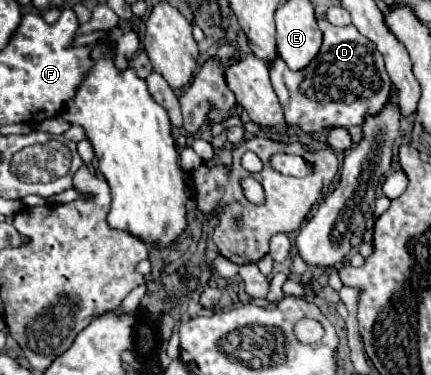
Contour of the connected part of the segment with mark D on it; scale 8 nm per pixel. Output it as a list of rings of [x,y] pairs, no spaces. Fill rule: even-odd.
[[[326,19],[318,21],[324,43],[318,55],[302,71],[290,71],[280,57],[268,63],[274,93],[280,99],[286,121],[308,135],[324,133],[332,127],[362,125],[364,117],[376,115],[390,101],[392,81],[386,73],[382,53],[354,25],[336,27]]]

